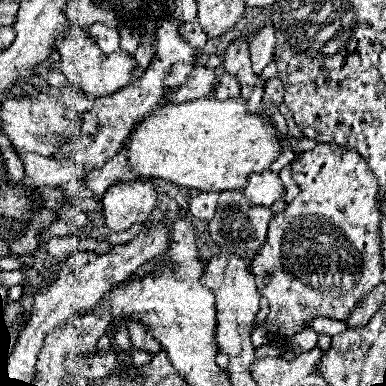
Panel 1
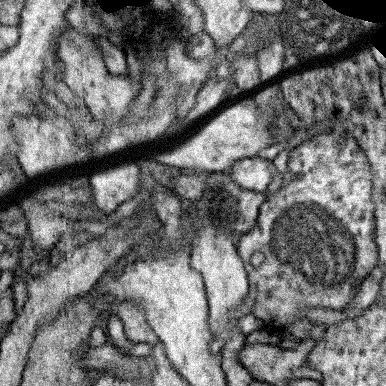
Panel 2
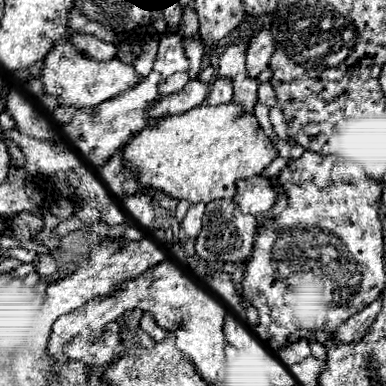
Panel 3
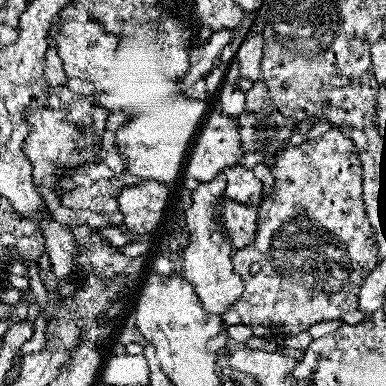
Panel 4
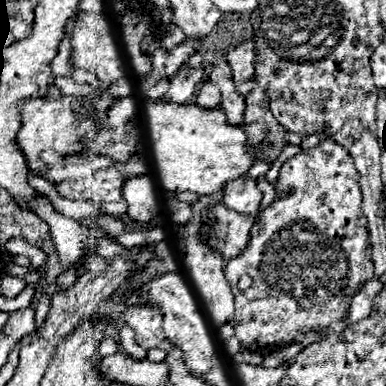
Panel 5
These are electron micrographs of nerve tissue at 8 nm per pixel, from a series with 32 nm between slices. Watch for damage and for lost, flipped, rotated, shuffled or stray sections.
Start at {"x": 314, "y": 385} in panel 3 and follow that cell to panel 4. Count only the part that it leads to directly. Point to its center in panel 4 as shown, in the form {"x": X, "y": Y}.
{"x": 272, "y": 370}

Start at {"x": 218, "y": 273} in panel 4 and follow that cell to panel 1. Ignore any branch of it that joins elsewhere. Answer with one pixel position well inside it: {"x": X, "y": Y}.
{"x": 237, "y": 300}

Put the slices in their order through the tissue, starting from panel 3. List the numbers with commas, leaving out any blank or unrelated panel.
3, 1, 2, 5, 4

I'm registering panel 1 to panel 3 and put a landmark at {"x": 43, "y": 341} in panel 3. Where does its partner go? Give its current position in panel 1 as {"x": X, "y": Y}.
{"x": 36, "y": 354}

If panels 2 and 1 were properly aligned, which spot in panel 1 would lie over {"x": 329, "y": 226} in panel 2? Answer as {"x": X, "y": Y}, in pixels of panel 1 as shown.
{"x": 335, "y": 240}

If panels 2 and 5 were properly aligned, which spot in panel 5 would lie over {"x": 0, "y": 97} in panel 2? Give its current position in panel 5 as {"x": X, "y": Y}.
{"x": 5, "y": 82}

